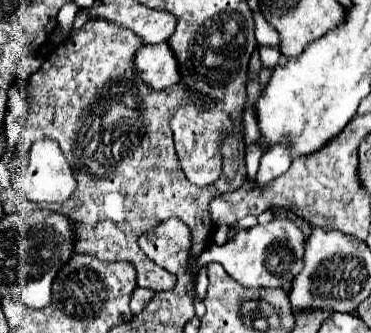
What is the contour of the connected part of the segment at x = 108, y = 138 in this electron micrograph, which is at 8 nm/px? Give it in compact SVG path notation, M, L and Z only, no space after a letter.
M106 21L84 23L68 41L58 45L46 57L40 69L32 73L28 79L28 93L32 107L24 121L24 131L18 143L18 155L27 153L27 156L30 156L28 149L36 139L50 137L58 141L74 173L78 173L78 189L74 197L56 207L56 213L66 215L74 225L74 253L94 255L102 261L128 261L136 269L138 287L168 291L176 285L176 275L168 273L166 269L150 261L138 247L138 237L168 217L190 217L192 257L198 257L206 249L214 233L214 223L208 211L210 201L222 193L240 189L246 177L244 127L238 125L222 145L224 167L220 179L206 187L192 185L186 179L184 171L180 169L180 161L174 151L170 117L174 115L174 109L178 109L182 101L194 99L196 95L192 95L184 85L174 85L170 89L164 89L162 93L146 89L146 85L142 85L138 77L134 77L134 69L130 69L130 57L134 57L134 53L140 47L142 41L138 41L138 37L126 33L126 29L114 29L114 25L106 25Z

